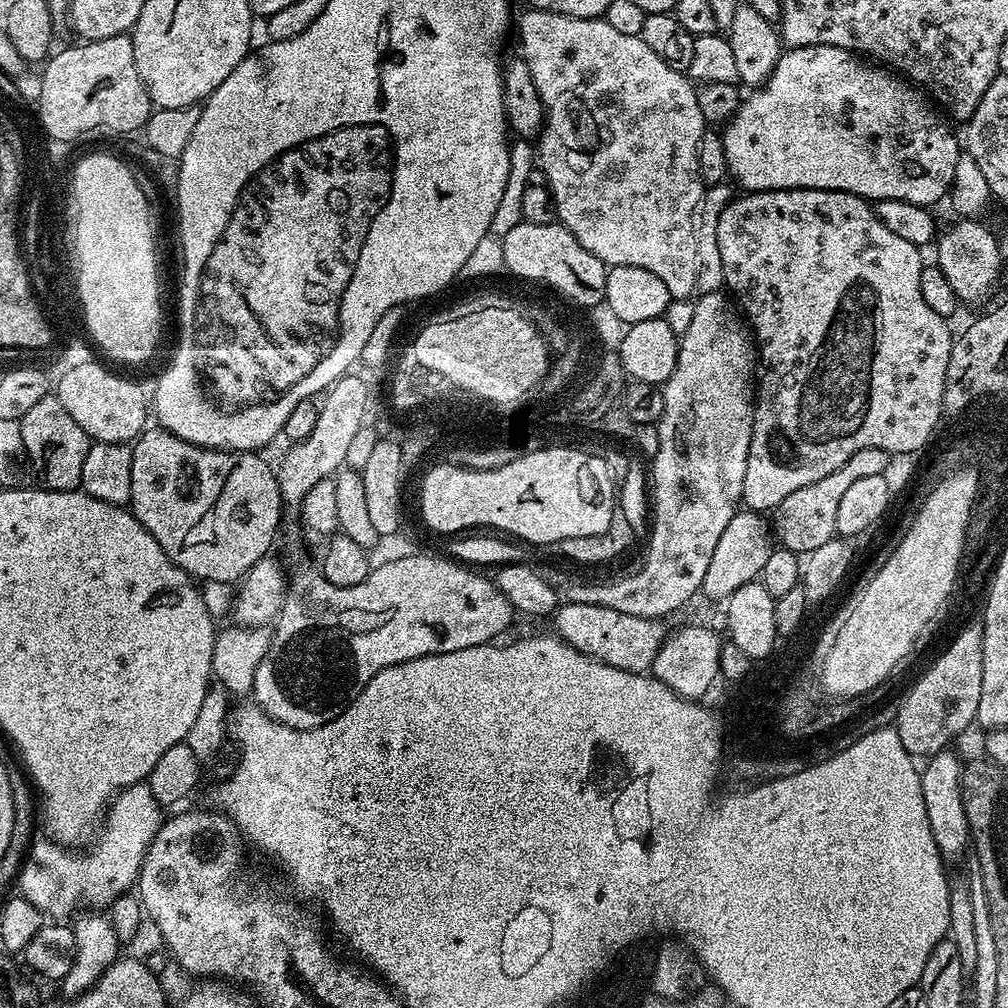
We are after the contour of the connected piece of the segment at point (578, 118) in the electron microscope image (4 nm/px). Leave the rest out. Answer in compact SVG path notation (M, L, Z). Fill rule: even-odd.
M537 8L525 11L525 16L520 20L520 52L524 64L530 70L530 78L534 78L534 86L538 90L538 94L542 98L546 109L546 123L540 129L538 139L535 141L535 159L538 161L539 171L544 173L548 180L548 185L552 191L552 201L556 203L556 220L570 230L570 234L574 234L574 238L578 238L578 242L582 242L582 246L586 246L586 250L590 250L590 254L594 254L606 266L642 266L642 270L650 270L650 274L654 274L666 285L666 290L670 290L673 300L688 300L693 293L696 292L696 279L698 278L698 270L696 269L696 226L694 217L697 215L701 199L704 195L705 183L700 178L698 170L698 142L702 138L702 134L706 130L706 121L702 118L702 110L698 110L698 98L696 97L696 88L693 81L689 79L685 73L674 70L670 66L666 66L666 62L662 62L662 58L658 58L658 54L654 54L654 50L650 50L650 46L646 46L646 42L642 42L640 36L631 36L630 34L622 34L619 30L614 30L602 18L599 20L587 20L586 18L570 18L569 16L559 16L553 12L543 12Z

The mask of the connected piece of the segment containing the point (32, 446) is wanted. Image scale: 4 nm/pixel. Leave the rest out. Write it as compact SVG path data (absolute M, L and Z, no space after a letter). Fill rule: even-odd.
M49 394L42 398L19 420L20 433L28 462L33 473L40 475L39 483L55 492L74 492L80 488L82 466L90 439L82 427L66 412L59 398Z

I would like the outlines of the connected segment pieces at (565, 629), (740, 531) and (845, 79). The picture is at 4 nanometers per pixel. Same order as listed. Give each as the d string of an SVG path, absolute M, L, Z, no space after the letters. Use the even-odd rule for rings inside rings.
M564 602L554 613L555 635L580 652L627 672L647 673L658 650L664 645L666 631L659 619L644 620L634 614L618 614L601 604L573 604Z
M751 509L738 510L718 538L718 545L714 548L714 555L703 578L701 593L722 602L732 596L738 586L753 583L774 551L773 543L771 545L770 542L772 527L769 519L763 513Z
M829 44L788 48L781 51L774 70L768 75L768 79L764 81L763 85L749 92L752 93L749 96L747 93L741 99L736 113L722 128L728 170L731 179L736 179L744 187L741 189L748 192L773 192L783 188L834 188L842 192L853 192L855 196L863 196L869 202L901 200L925 206L933 206L932 204L938 203L943 196L945 199L949 195L954 178L954 166L958 166L958 158L962 155L961 141L958 139L957 133L955 136L948 129L949 121L911 83L905 82L899 75L889 71L887 67L877 66L875 63L861 58L857 53L847 52L845 48Z

